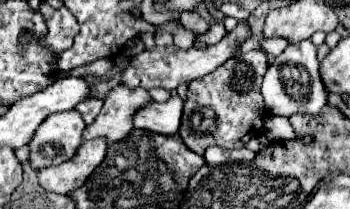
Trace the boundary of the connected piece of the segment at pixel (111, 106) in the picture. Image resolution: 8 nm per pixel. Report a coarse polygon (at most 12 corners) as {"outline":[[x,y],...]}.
{"outline":[[116,85],[84,129],[84,141],[108,143],[132,131],[132,115],[152,101],[144,89]]}

